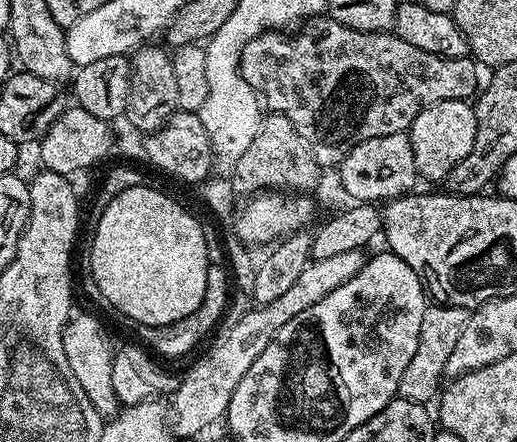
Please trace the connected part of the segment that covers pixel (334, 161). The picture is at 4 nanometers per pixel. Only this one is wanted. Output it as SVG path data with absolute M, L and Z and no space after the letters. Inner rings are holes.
M314 17L293 34L297 33L298 35L293 35L288 39L288 34L266 31L256 35L251 41L247 41L247 45L241 54L241 76L247 81L247 85L253 87L253 90L257 92L263 100L264 106L270 112L287 116L291 125L295 125L299 137L303 137L303 141L309 146L309 152L312 153L313 160L325 169L329 169L329 167L336 168L345 160L347 153L351 153L351 149L355 149L355 145L367 141L371 137L387 137L391 133L408 132L410 125L415 121L415 117L419 117L419 113L423 113L423 109L427 109L427 105L435 105L435 101L447 101L448 99L472 100L479 91L479 83L477 87L477 70L479 70L479 67L472 58L448 59L447 57L439 57L435 53L426 53L423 49L415 49L415 45L400 39L392 30L360 31L359 29L351 29L342 23L337 23L334 19L328 17Z

